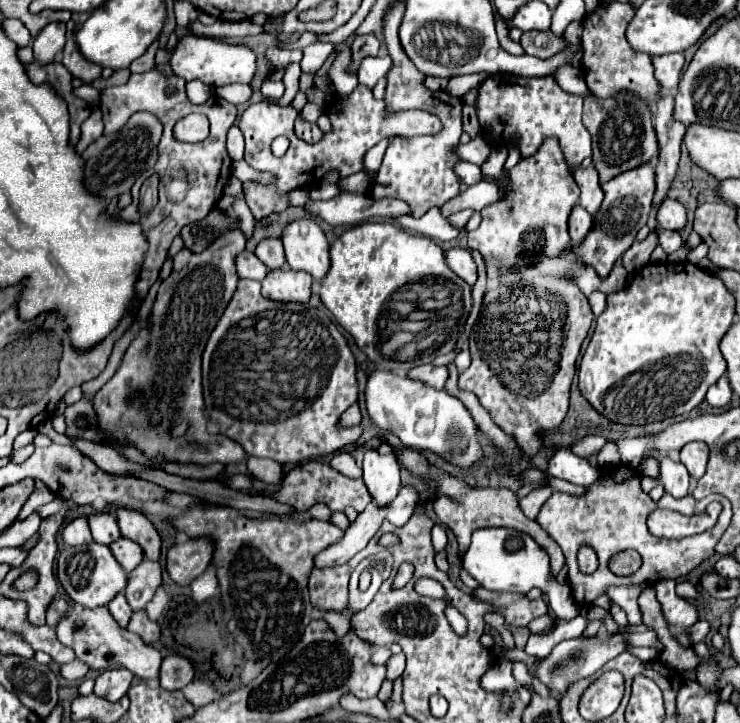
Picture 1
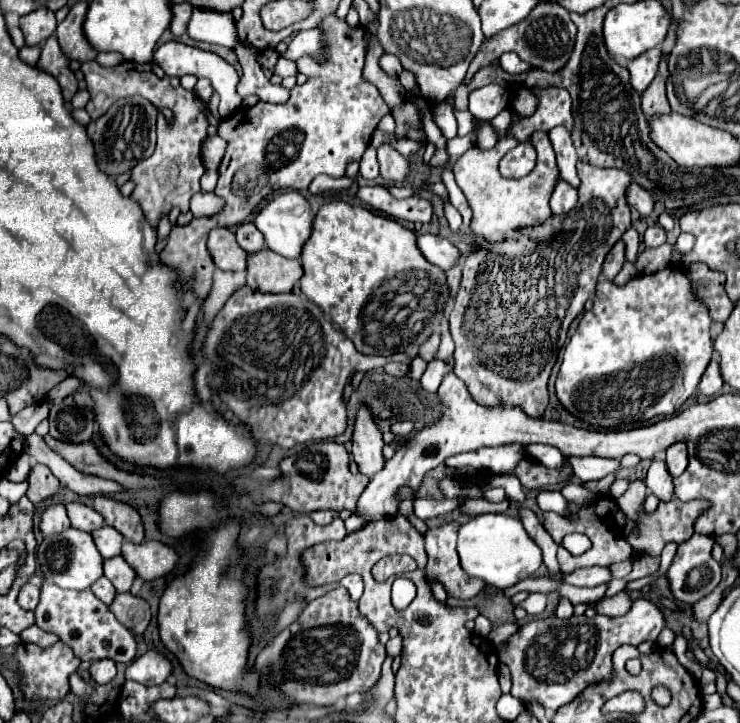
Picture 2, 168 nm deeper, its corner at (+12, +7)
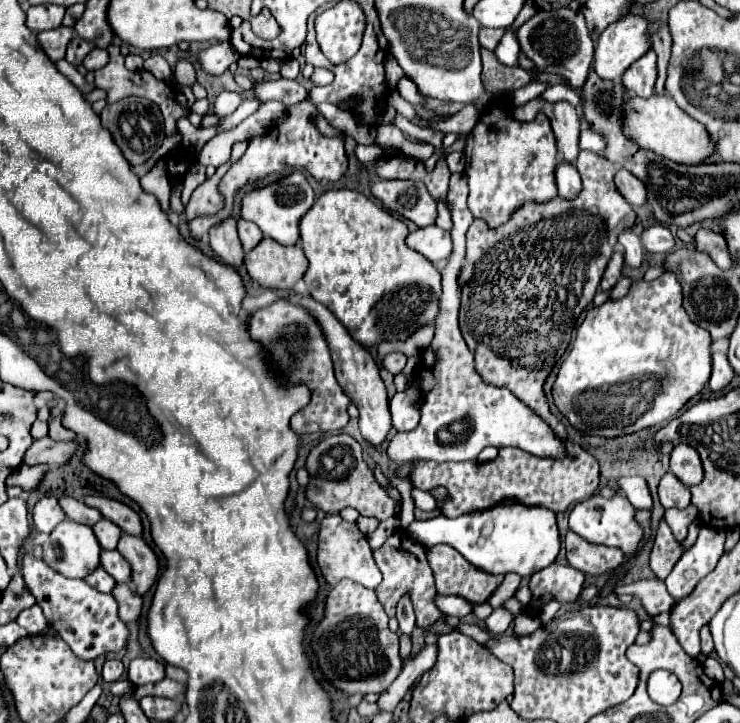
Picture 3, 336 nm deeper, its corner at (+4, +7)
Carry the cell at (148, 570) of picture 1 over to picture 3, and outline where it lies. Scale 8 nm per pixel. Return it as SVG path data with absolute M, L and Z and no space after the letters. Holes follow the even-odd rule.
M116 549L102 551L100 565L116 579L116 583L130 583L130 565Z

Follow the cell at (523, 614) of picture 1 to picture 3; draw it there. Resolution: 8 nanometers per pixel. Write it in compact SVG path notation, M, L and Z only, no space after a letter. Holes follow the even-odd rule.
M550 601L548 605L544 605L544 609L542 609L542 613L540 613L540 621L542 621L542 625L548 625L548 623L556 617L558 609L560 609L560 603L558 603L558 601Z

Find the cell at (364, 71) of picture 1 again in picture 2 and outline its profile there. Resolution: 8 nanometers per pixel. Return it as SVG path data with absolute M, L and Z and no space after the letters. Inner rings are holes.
M388 53L382 55L382 67L384 67L384 71L386 71L390 77L398 77L398 75L402 73L400 61L398 61L394 55L388 55Z

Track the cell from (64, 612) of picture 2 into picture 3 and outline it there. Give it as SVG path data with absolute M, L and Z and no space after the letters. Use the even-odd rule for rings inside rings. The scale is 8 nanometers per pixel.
M28 553L20 561L20 573L42 607L48 625L70 645L70 649L82 659L96 659L108 651L120 651L126 645L128 629L118 617L116 599L108 593L100 593L82 579L68 579L58 571L52 571L34 553Z

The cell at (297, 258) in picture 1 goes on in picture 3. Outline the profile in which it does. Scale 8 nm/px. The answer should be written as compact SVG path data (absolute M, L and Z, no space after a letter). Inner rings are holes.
M294 171L262 189L244 193L240 203L240 217L256 223L266 237L272 237L274 241L284 245L292 245L300 241L298 221L304 215L304 211L308 211L308 207L312 205L314 205L314 191L308 183L308 177L302 171Z

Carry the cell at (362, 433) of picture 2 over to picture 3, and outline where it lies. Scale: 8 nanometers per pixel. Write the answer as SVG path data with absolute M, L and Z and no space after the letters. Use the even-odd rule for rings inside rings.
M304 293L300 297L300 301L294 301L294 303L304 307L306 311L312 311L312 315L316 315L316 321L320 323L320 327L322 327L326 339L328 339L328 347L330 347L330 355L332 355L338 385L344 389L344 393L352 399L352 403L360 411L362 437L372 445L380 445L386 439L388 431L392 429L392 417L390 417L390 409L388 409L386 387L384 387L384 383L378 375L378 365L376 365L374 357L370 355L370 351L366 347L362 347L360 343L356 343L356 339L350 337L348 329L332 315L332 311L328 311L322 303L314 301L308 293Z

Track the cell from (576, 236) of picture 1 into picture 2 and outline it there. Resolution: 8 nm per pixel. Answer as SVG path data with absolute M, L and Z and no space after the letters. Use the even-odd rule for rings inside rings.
M560 179L556 189L554 189L554 193L552 193L552 199L550 199L552 213L566 215L568 211L572 211L576 201L578 201L578 191L574 187L570 187L566 181Z

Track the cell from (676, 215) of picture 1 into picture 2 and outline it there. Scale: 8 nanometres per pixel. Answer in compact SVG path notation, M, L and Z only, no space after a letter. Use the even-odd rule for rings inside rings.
M632 183L628 187L628 203L632 207L636 207L636 211L640 215L650 215L654 211L654 197L644 187L640 187L638 183Z

